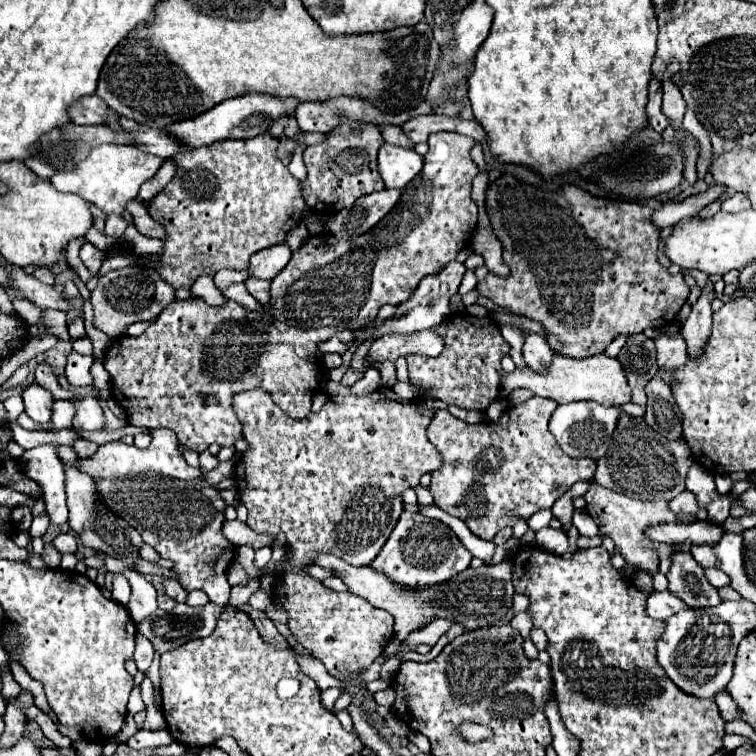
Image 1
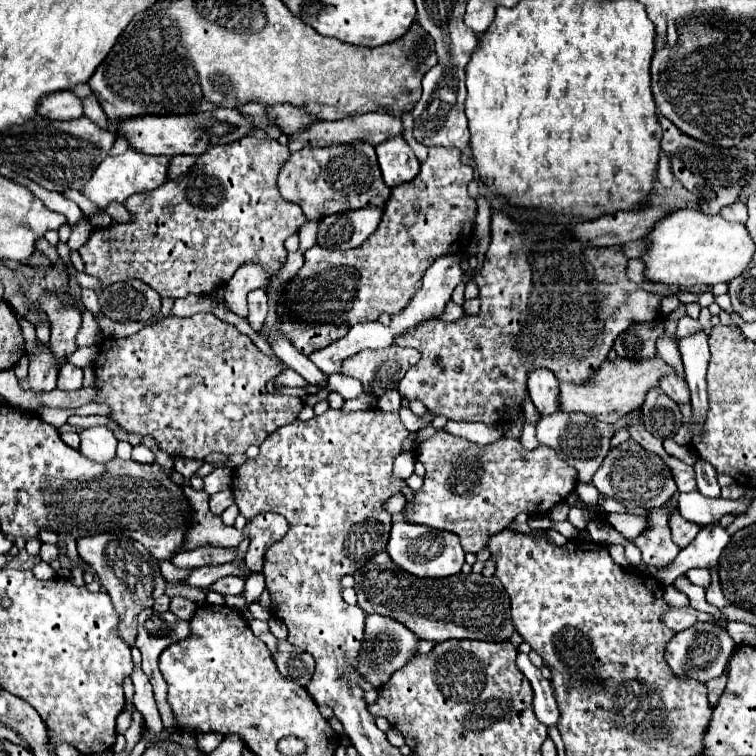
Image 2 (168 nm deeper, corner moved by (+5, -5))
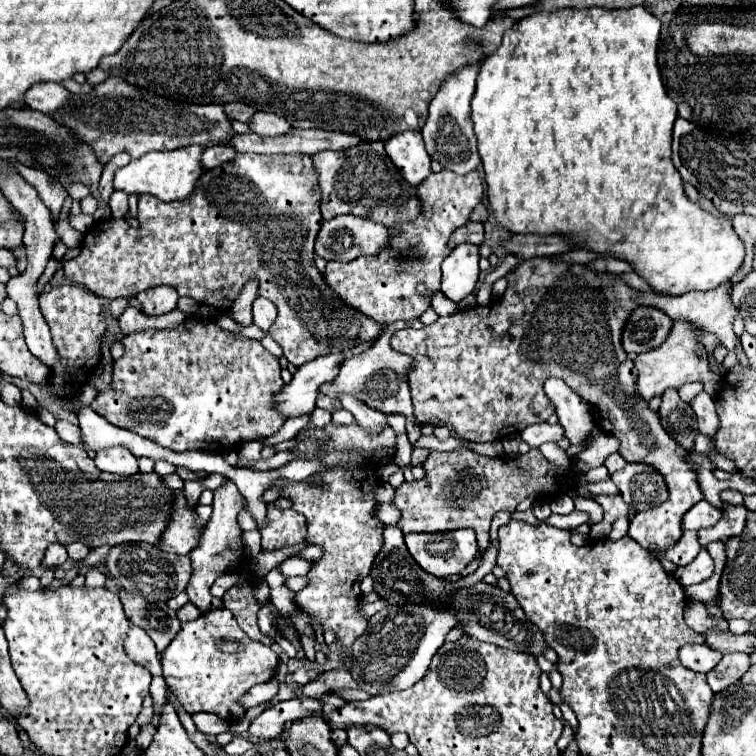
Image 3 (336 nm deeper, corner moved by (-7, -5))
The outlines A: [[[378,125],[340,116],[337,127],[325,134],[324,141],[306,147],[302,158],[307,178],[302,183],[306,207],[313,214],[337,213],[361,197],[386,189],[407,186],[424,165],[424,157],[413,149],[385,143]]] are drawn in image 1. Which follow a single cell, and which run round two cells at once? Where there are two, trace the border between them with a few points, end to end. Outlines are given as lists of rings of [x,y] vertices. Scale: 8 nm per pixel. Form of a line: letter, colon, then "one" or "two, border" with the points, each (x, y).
A: two, border (385, 143), (377, 152), (376, 165), (385, 187)

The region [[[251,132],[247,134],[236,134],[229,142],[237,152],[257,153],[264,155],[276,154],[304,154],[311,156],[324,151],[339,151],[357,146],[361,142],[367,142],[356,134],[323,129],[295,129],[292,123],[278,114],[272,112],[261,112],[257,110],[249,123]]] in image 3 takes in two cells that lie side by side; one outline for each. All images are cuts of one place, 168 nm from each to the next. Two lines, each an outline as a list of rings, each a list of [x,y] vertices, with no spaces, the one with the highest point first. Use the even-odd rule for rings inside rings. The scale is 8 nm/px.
[[[257,110],[249,123],[251,132],[264,137],[282,136],[293,130],[292,123],[278,114]]]
[[[295,129],[282,136],[264,137],[253,132],[236,134],[229,142],[237,152],[264,155],[304,154],[339,151],[367,142],[356,134],[323,129]]]

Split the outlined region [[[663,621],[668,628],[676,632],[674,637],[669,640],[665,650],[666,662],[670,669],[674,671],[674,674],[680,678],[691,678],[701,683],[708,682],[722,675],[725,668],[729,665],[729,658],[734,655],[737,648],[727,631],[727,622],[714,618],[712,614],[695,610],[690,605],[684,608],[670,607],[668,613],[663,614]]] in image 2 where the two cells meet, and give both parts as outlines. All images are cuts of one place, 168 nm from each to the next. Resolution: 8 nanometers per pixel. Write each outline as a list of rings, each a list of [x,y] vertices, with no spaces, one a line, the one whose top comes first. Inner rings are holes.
[[[690,605],[684,608],[670,607],[668,613],[663,614],[663,621],[668,628],[671,628],[676,633],[688,630],[697,623],[703,622],[714,623],[721,629],[727,630],[727,622],[714,618],[712,614],[695,610]]]
[[[703,622],[676,633],[666,645],[665,657],[668,666],[678,677],[705,683],[722,675],[736,648],[727,630],[721,629],[714,623]]]

